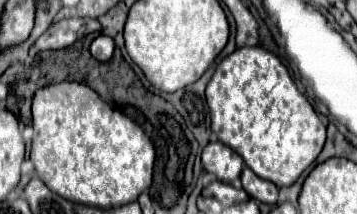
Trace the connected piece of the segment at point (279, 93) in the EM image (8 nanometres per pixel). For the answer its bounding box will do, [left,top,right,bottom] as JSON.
[205,47,325,187]

